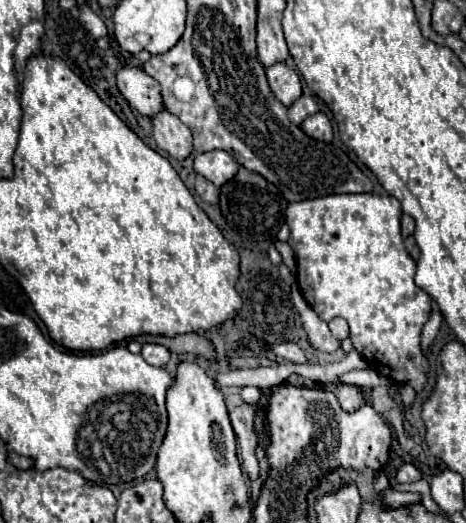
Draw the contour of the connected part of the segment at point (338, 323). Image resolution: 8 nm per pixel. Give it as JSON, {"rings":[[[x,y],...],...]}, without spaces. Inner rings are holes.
{"rings":[[[334,318],[334,320],[330,320],[330,322],[328,322],[328,326],[330,326],[332,334],[334,334],[338,340],[348,338],[348,324],[346,324],[346,320],[344,320],[344,318]]]}

